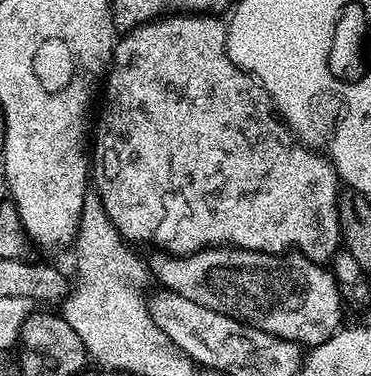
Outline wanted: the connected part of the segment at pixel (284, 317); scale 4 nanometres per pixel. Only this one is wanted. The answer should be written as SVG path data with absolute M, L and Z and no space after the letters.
M232 246L204 248L187 256L175 256L165 250L154 253L149 268L162 289L191 298L191 302L199 302L207 310L227 314L280 340L316 346L342 327L343 299L332 271L300 254L256 252Z

